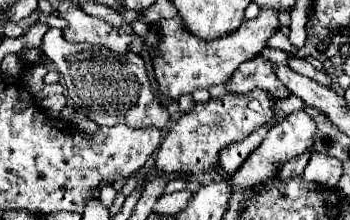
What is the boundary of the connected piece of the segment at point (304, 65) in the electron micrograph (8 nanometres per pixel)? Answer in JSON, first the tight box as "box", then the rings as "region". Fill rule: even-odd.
{"box":[288,55,330,87],"region":[[[290,55],[290,57],[288,57],[288,67],[294,69],[294,71],[298,71],[298,73],[302,73],[302,75],[308,75],[308,77],[316,79],[320,85],[330,87],[330,77],[324,75],[322,71],[318,71],[308,59],[304,59],[304,57],[300,57],[300,55]]]}

